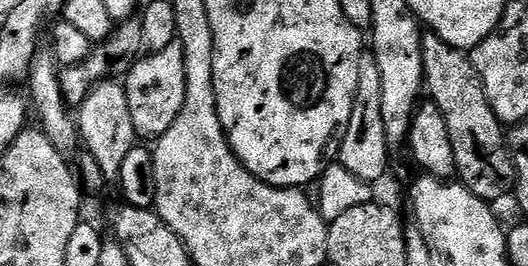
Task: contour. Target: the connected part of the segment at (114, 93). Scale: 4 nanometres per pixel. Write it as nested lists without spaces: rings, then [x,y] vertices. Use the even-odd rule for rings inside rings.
[[[109,77],[92,88],[83,103],[78,107],[78,135],[84,139],[86,151],[93,154],[105,180],[112,181],[119,176],[122,161],[132,147],[137,146],[138,136],[134,129],[134,121],[130,115],[130,105],[126,99],[123,82]]]

